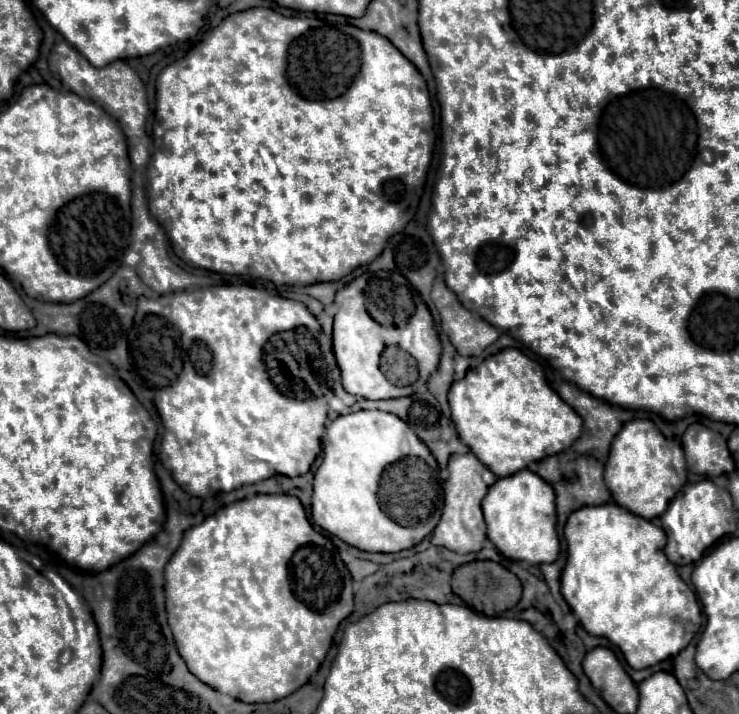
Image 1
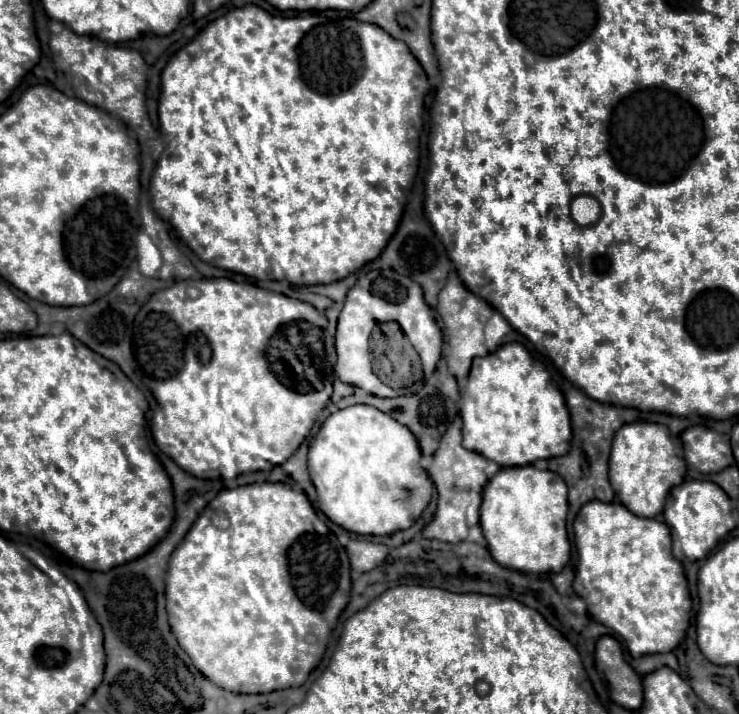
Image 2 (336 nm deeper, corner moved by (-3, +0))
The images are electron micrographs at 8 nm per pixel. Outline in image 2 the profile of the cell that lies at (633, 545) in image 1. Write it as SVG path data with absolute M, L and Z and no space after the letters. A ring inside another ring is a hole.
M587 502L573 522L573 534L579 552L573 588L585 600L595 598L589 614L615 630L633 658L675 650L689 628L693 602L683 566L671 554L669 526L635 516L619 502Z

